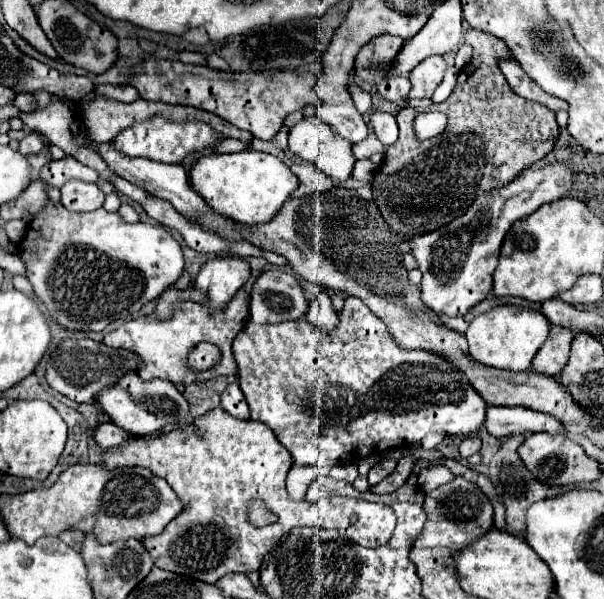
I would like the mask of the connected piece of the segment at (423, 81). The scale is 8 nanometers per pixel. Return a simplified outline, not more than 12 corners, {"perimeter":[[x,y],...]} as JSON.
{"perimeter":[[441,56],[427,58],[411,74],[407,100],[431,98],[445,74]]}

